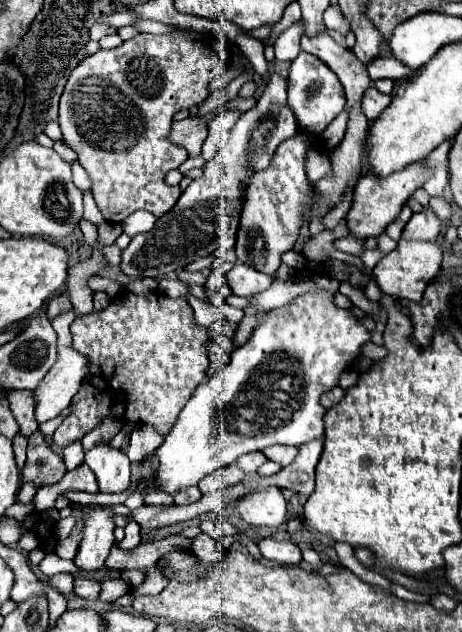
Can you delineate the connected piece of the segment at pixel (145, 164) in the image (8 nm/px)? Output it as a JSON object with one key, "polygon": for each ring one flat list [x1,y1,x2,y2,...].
{"polygon":[[175,31,167,35,141,33,117,49,97,51,95,55,85,57,75,67,61,97,59,124,49,121,45,134,53,141,65,139,65,143,79,155,79,163,93,181,93,197,105,221,121,223,137,209,145,209,155,217,161,217,177,203,181,189,167,185,165,175,167,171,177,169,189,153,185,147,169,139,173,115,181,109,203,103,209,97,209,85,221,77,225,69,227,57,219,57,215,47,209,43,209,37,189,31]]}

